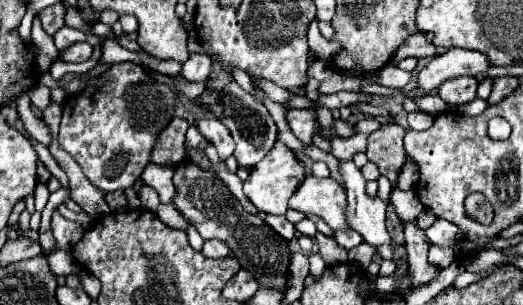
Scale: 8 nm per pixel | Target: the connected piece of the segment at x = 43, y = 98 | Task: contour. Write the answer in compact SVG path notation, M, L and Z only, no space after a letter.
M36 85L36 87L32 87L32 89L28 91L28 95L30 95L32 105L36 105L40 111L44 111L44 109L48 107L48 103L50 103L50 89L48 89L46 85Z

